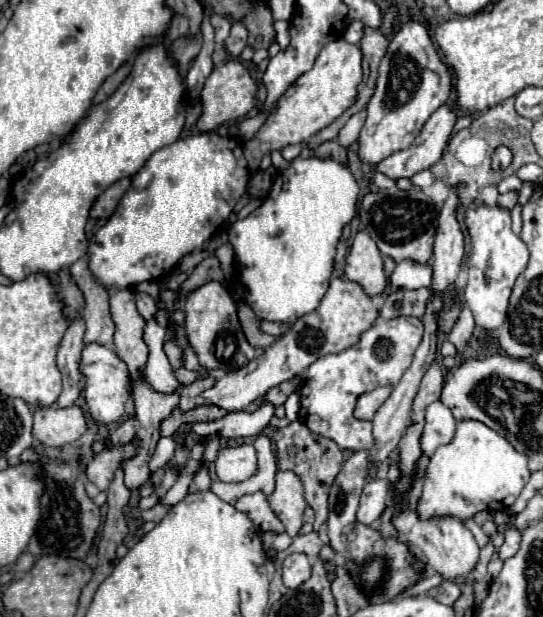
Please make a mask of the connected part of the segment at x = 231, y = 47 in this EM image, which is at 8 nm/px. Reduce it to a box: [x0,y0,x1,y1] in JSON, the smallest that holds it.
[225,21,249,57]

